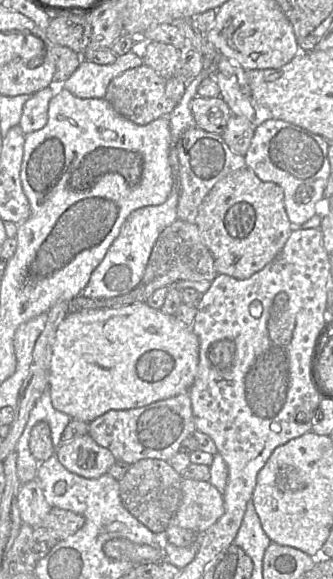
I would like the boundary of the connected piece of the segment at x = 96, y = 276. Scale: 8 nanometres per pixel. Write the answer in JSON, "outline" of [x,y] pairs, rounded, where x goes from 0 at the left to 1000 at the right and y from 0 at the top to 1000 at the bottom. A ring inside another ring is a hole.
{"outline":[[[526,311],[517,330],[492,351],[435,356],[393,366],[312,447],[276,470],[243,508],[264,515],[309,516],[363,511],[396,503],[426,484],[453,434],[480,402],[535,378],[535,345],[538,311]]]}

